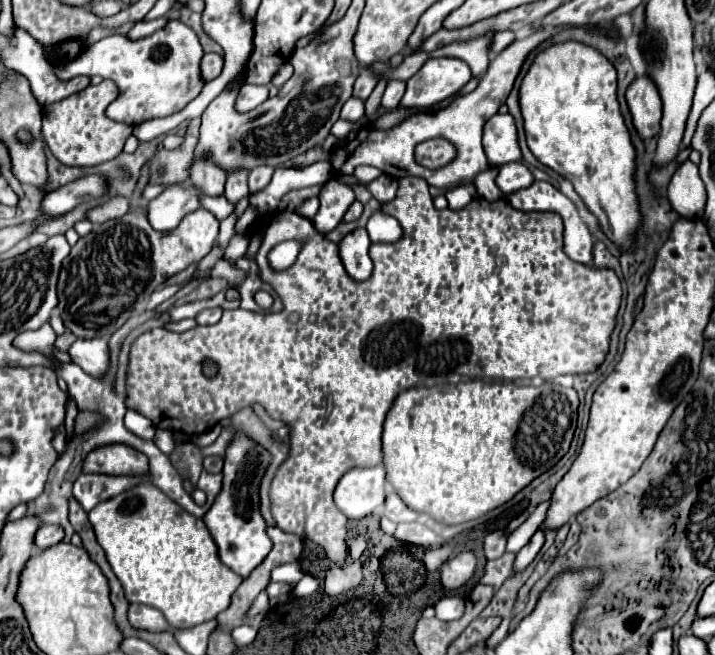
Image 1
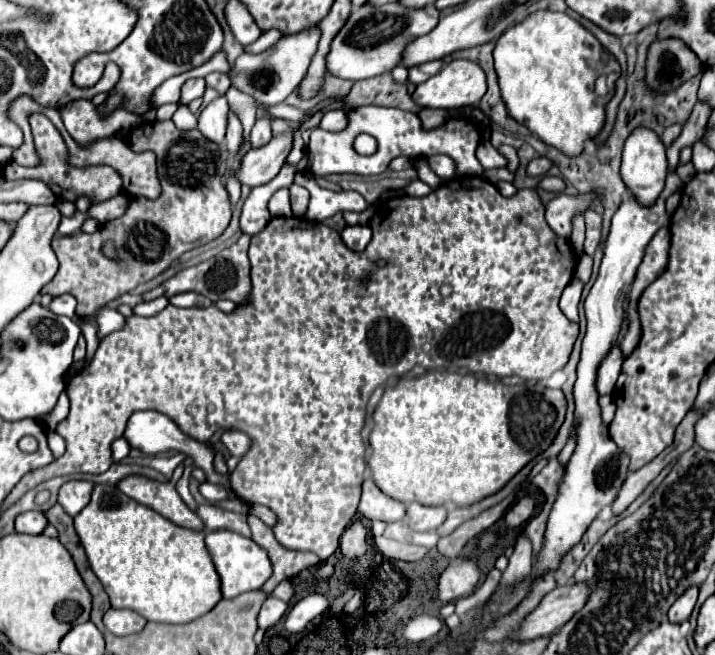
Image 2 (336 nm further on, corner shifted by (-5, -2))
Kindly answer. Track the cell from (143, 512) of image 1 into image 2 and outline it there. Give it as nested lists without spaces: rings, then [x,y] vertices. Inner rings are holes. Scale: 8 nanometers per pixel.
[[[96,485],[90,503],[74,517],[74,529],[86,551],[90,569],[100,579],[112,607],[126,607],[156,623],[190,623],[220,601],[220,579],[208,557],[202,531],[174,525],[146,505],[136,503],[114,485]]]

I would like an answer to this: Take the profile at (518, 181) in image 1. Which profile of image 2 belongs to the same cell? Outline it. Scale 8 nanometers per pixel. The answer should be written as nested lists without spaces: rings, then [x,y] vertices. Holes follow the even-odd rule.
[[[536,157],[530,165],[528,165],[528,173],[530,175],[544,175],[548,169],[552,167],[552,161],[546,157]]]

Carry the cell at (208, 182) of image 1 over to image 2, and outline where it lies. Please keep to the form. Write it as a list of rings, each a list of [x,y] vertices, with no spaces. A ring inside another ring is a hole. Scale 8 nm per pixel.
[[[216,97],[198,115],[198,129],[216,143],[224,141],[224,129],[228,121],[228,101],[226,97]]]

